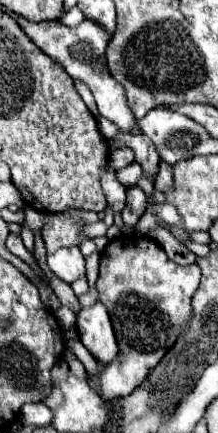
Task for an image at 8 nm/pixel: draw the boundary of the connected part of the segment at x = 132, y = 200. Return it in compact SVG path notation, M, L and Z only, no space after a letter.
M127 187L127 205L123 209L123 223L125 225L135 225L141 215L145 213L145 201L147 195L139 187Z

